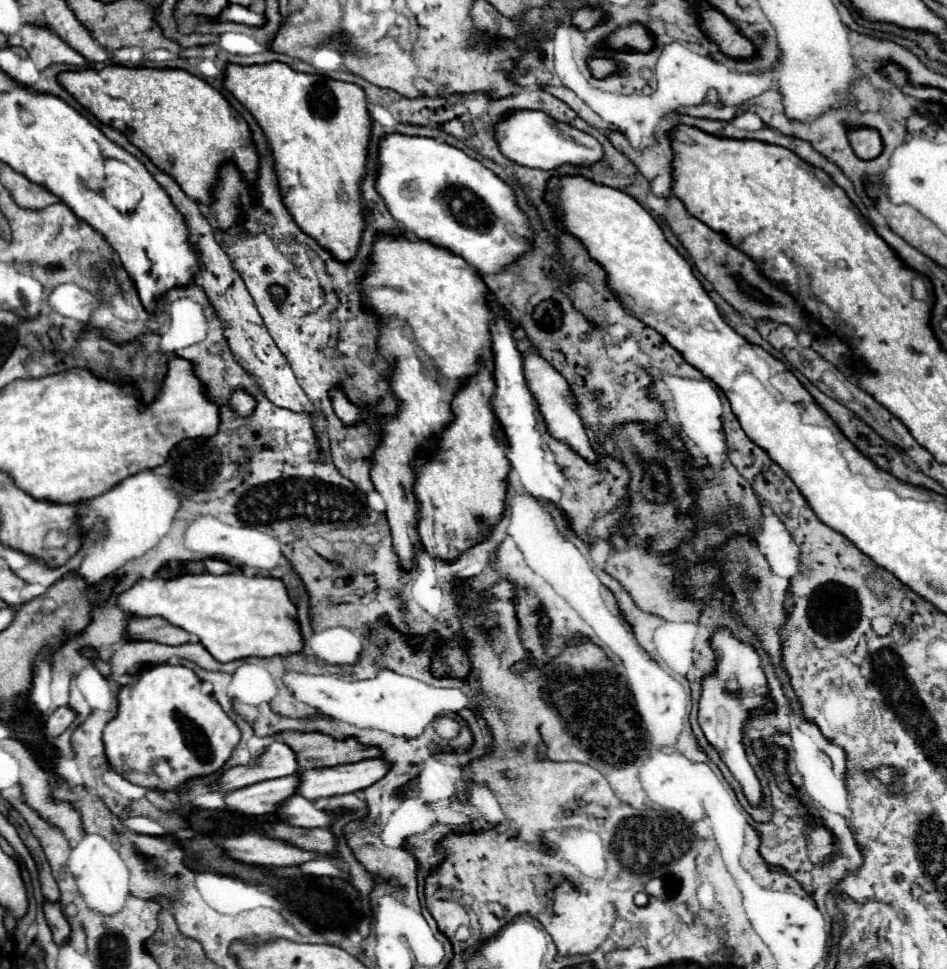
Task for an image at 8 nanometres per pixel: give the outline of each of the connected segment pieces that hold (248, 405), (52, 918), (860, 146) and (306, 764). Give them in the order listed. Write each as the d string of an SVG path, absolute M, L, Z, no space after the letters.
M234 391L230 403L234 403L242 415L250 415L250 411L254 411L254 399L250 399L250 395L242 395L242 391Z
M44 901L44 915L46 915L46 923L48 927L52 929L52 935L54 935L54 941L58 945L66 943L68 935L70 935L70 925L62 913L62 907L60 903L50 903L50 901Z
M870 127L850 131L850 143L854 143L854 151L858 151L860 159L874 159L882 151L880 133Z
M276 733L274 739L286 743L298 761L298 769L316 769L316 767L334 767L344 763L356 763L370 757L380 757L382 753L376 747L362 747L354 739L334 741L328 735L320 733Z

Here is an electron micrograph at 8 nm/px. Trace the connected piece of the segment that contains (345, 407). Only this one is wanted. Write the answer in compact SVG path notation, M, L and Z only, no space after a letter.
M334 391L334 411L344 423L356 423L358 419L362 419L362 411L358 411L358 407L350 407L350 403L346 403L346 399L338 395L338 391Z

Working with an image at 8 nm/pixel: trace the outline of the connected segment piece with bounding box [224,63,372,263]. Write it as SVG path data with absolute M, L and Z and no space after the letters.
M268 63L266 67L226 67L224 87L256 117L258 125L266 133L276 161L282 199L298 227L306 235L310 235L322 249L326 249L336 261L352 261L358 253L368 215L360 191L362 179L366 175L368 143L372 135L372 119L368 113L364 91L354 83L334 81L324 75L298 73L284 63Z

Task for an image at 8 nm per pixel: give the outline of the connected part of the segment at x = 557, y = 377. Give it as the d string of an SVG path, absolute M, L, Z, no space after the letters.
M514 325L512 327L512 337L516 341L516 349L520 351L522 355L522 363L524 363L524 377L526 377L526 385L528 385L528 391L532 393L544 421L546 421L546 427L548 427L548 435L554 437L556 441L560 443L566 443L568 447L572 447L572 451L576 451L582 459L586 459L588 463L596 463L600 459L600 455L594 451L594 447L590 445L588 441L588 435L586 435L586 429L584 429L584 423L578 415L578 403L574 399L574 393L570 391L570 385L568 381L546 361L540 357L538 349L534 347L534 343L530 341L530 337L526 335L526 331L520 327L520 325Z

